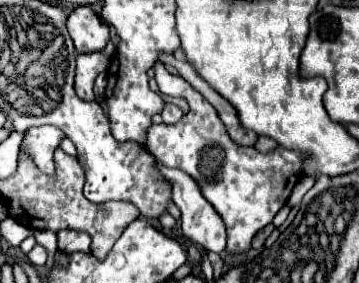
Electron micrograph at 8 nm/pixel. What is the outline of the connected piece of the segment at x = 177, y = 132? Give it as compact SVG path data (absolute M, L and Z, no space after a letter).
M156 63L154 69L156 69L154 78L160 92L172 97L185 98L189 104L190 111L174 125L152 125L148 129L148 149L150 149L150 153L160 163L164 163L166 167L178 167L178 169L186 171L188 175L192 175L198 181L204 197L212 203L212 207L218 211L218 215L226 223L226 229L228 229L226 251L228 253L244 253L244 251L248 251L250 243L252 243L252 237L262 227L272 223L274 215L284 207L284 203L290 197L294 185L304 175L302 173L302 153L294 153L294 151L284 149L280 145L274 151L270 151L270 153L260 153L254 147L246 149L242 145L234 145L234 141L230 141L230 135L226 133L226 127L222 125L216 109L192 85L188 85L182 77L170 75L164 69L162 63Z

